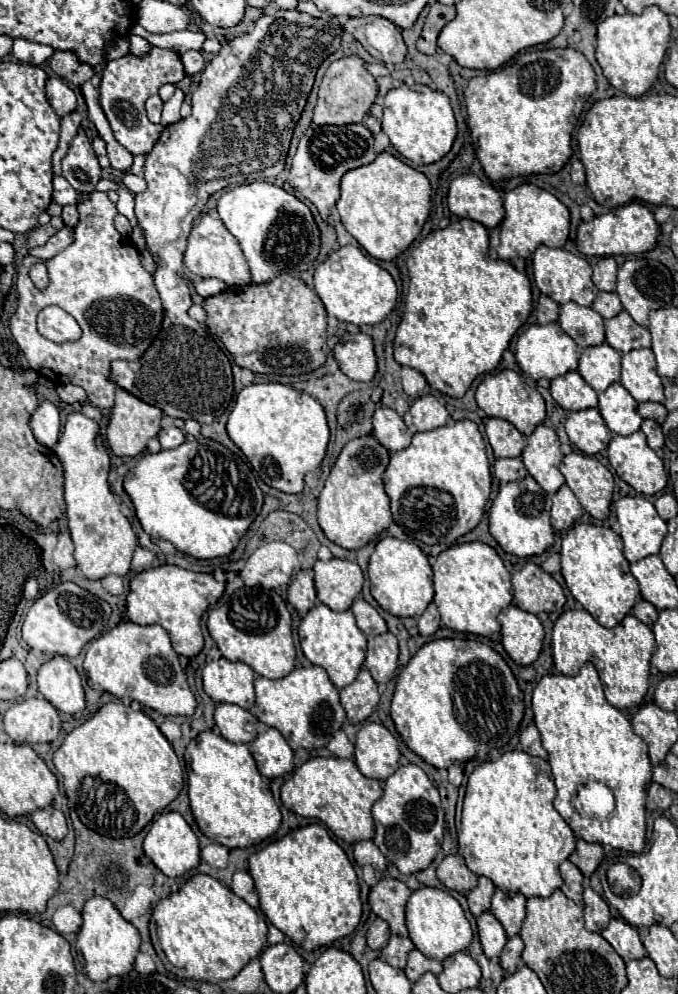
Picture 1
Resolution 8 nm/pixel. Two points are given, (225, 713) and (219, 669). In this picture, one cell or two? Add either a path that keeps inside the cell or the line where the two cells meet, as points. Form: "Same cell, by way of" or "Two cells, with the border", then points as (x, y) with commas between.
Two cells, with the border (217, 703), (235, 704), (236, 706), (240, 706), (240, 708), (244, 708), (244, 710), (250, 711)

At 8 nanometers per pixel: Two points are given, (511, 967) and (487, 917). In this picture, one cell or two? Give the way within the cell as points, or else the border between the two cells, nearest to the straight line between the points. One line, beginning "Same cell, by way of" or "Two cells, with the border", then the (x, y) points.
Two cells, with the border (498, 962), (500, 954), (502, 953), (504, 946), (506, 946), (509, 937)

